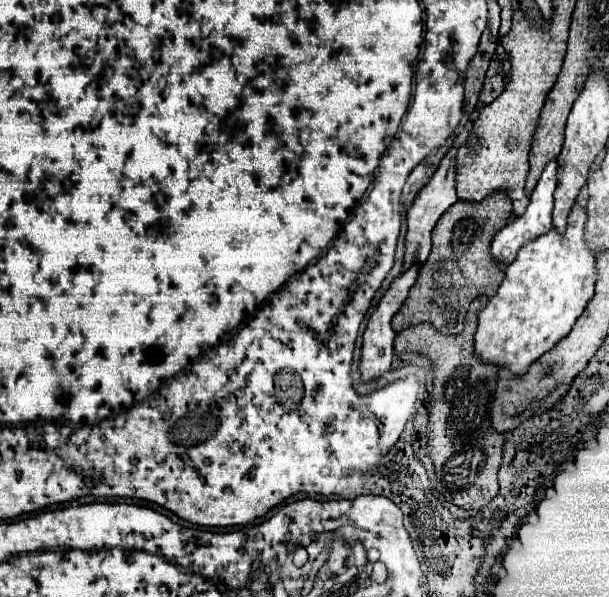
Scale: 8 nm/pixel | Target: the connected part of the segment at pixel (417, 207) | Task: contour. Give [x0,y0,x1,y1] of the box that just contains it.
[404,158,458,270]

